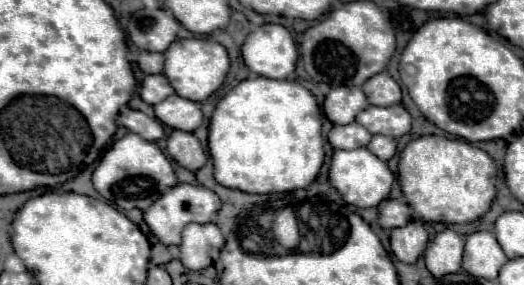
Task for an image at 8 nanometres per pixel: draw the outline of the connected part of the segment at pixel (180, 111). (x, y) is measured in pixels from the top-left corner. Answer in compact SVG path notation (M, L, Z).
M172 94L166 100L158 102L154 106L154 112L162 124L168 124L176 130L194 132L198 126L202 126L202 110L198 108L198 104L178 94Z

